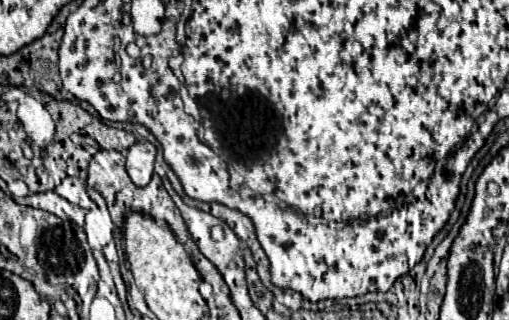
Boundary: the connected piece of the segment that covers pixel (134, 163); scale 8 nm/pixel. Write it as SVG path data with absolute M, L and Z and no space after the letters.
M147 140L135 142L127 150L127 174L137 186L147 186L153 174L153 162L155 162L155 146Z

